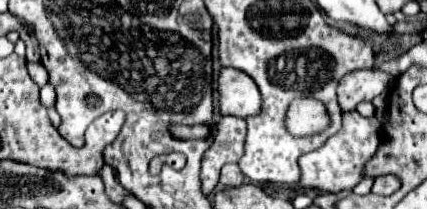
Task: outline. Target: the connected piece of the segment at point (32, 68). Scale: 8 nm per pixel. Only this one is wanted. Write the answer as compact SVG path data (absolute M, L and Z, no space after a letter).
M29 62L27 64L27 70L29 70L29 76L31 76L31 80L37 84L37 86L45 86L47 84L47 70L45 70L45 66L41 64L41 62Z

